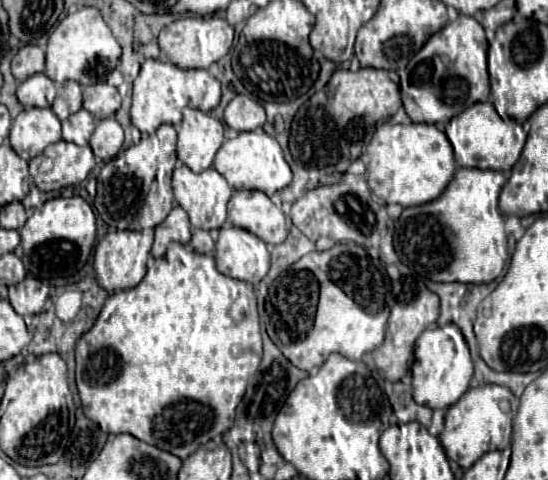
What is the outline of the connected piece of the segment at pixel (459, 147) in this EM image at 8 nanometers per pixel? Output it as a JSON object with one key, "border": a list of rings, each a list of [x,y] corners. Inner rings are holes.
{"border":[[[490,102],[466,108],[446,124],[444,132],[454,148],[458,166],[482,168],[482,170],[490,168],[498,172],[508,172],[516,164],[527,139],[527,133],[522,125],[515,120],[512,122],[502,120]]]}

